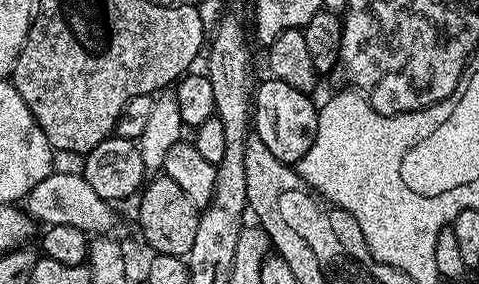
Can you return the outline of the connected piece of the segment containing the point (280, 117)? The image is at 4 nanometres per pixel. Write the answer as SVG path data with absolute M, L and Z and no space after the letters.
M267 78L263 85L253 92L253 132L269 146L270 152L281 162L295 166L313 146L313 138L317 134L317 118L319 108L311 101L306 92L293 89L274 78Z

